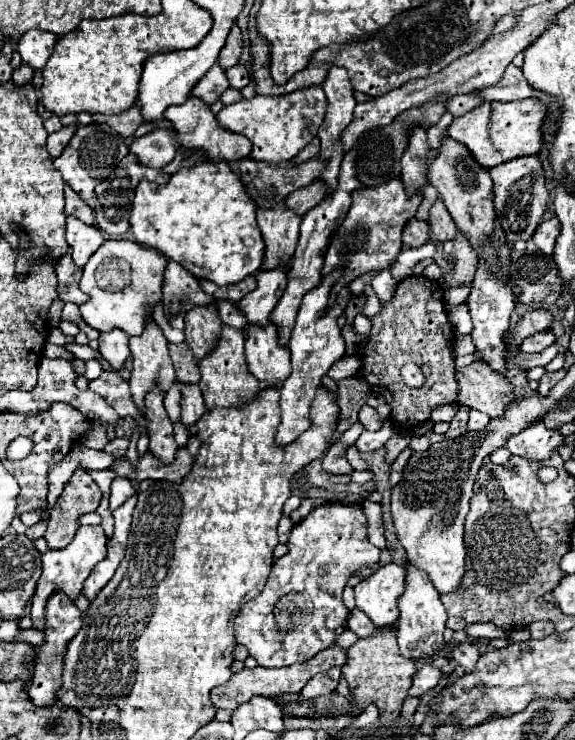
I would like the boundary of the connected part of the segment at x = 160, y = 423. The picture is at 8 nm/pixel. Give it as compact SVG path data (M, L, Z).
M154 386L148 394L146 394L146 418L148 418L148 428L146 434L150 438L150 452L160 458L164 464L172 462L176 456L176 442L172 436L172 422L166 416L166 410L162 406L164 394L158 386Z

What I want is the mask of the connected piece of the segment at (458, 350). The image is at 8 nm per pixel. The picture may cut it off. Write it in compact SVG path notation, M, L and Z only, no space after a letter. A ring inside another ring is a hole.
M470 334L466 336L456 336L454 342L454 356L466 356L466 354L474 354L474 342L470 340Z

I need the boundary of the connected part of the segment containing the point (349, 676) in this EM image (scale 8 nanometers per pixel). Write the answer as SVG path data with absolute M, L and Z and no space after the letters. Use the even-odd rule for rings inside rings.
M376 628L374 634L366 638L358 638L348 648L348 662L342 666L342 676L346 678L356 706L350 708L352 714L362 712L370 702L378 706L378 710L384 712L400 712L402 702L408 698L408 690L412 686L412 676L416 674L416 662L410 658L402 658L396 644L396 628Z

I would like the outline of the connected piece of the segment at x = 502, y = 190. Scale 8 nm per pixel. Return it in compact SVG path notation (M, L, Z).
M522 156L518 160L508 160L506 164L498 164L490 168L490 176L494 180L494 210L500 218L500 224L506 232L508 242L516 240L530 240L548 206L548 188L546 176L542 168L540 156Z

